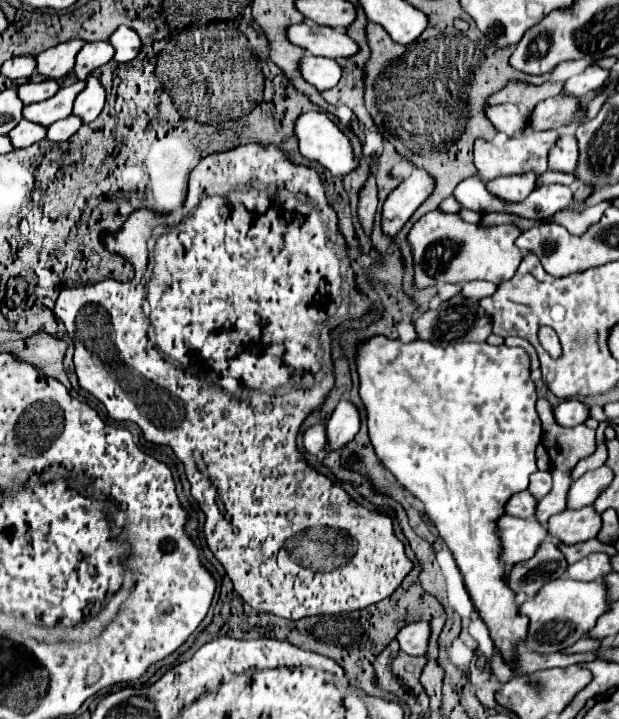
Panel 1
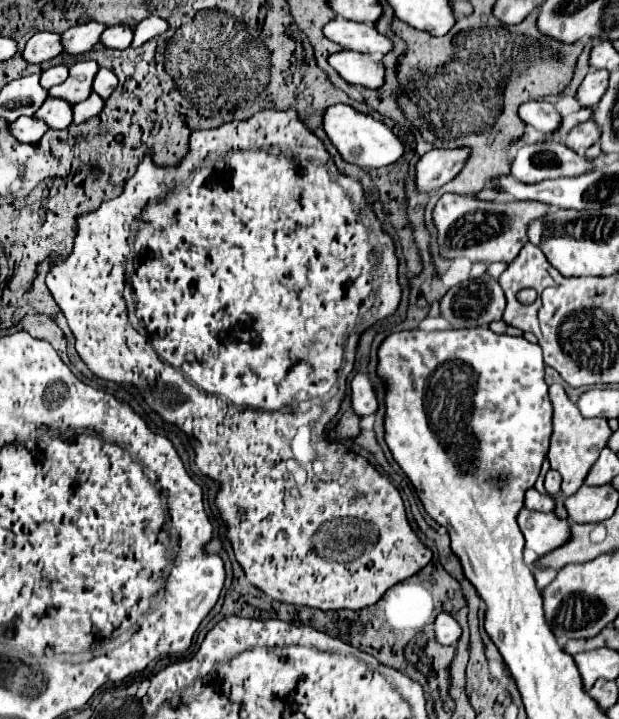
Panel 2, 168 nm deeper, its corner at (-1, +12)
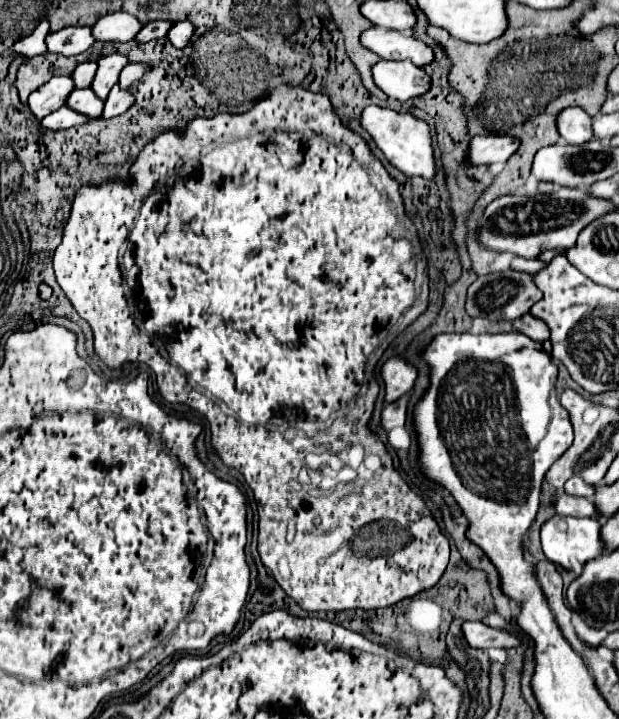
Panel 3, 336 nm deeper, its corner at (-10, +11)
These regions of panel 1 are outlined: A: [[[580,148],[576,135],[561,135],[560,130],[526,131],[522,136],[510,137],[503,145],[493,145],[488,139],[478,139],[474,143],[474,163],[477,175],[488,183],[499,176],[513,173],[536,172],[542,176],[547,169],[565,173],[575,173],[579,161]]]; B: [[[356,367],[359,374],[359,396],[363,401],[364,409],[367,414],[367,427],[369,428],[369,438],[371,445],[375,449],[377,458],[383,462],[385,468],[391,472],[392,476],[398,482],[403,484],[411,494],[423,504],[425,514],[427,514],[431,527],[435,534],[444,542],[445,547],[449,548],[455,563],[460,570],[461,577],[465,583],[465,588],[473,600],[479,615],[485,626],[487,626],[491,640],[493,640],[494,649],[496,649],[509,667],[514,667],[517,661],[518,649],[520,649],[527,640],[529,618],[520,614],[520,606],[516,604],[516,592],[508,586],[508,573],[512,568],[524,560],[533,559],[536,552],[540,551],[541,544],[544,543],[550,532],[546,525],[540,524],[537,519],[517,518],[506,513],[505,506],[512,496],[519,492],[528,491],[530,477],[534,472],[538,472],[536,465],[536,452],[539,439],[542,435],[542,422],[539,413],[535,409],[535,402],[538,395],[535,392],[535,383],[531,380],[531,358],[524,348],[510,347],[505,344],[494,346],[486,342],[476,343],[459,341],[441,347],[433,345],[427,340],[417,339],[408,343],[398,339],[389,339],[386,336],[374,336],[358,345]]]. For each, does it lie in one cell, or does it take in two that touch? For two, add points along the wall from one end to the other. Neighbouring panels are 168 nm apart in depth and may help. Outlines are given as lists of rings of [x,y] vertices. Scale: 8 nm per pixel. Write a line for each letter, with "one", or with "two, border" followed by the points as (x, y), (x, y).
A: two, border (561, 135), (548, 153), (548, 168)
B: two, border (505, 512), (497, 521), (497, 532), (500, 537), (501, 560), (508, 572)

